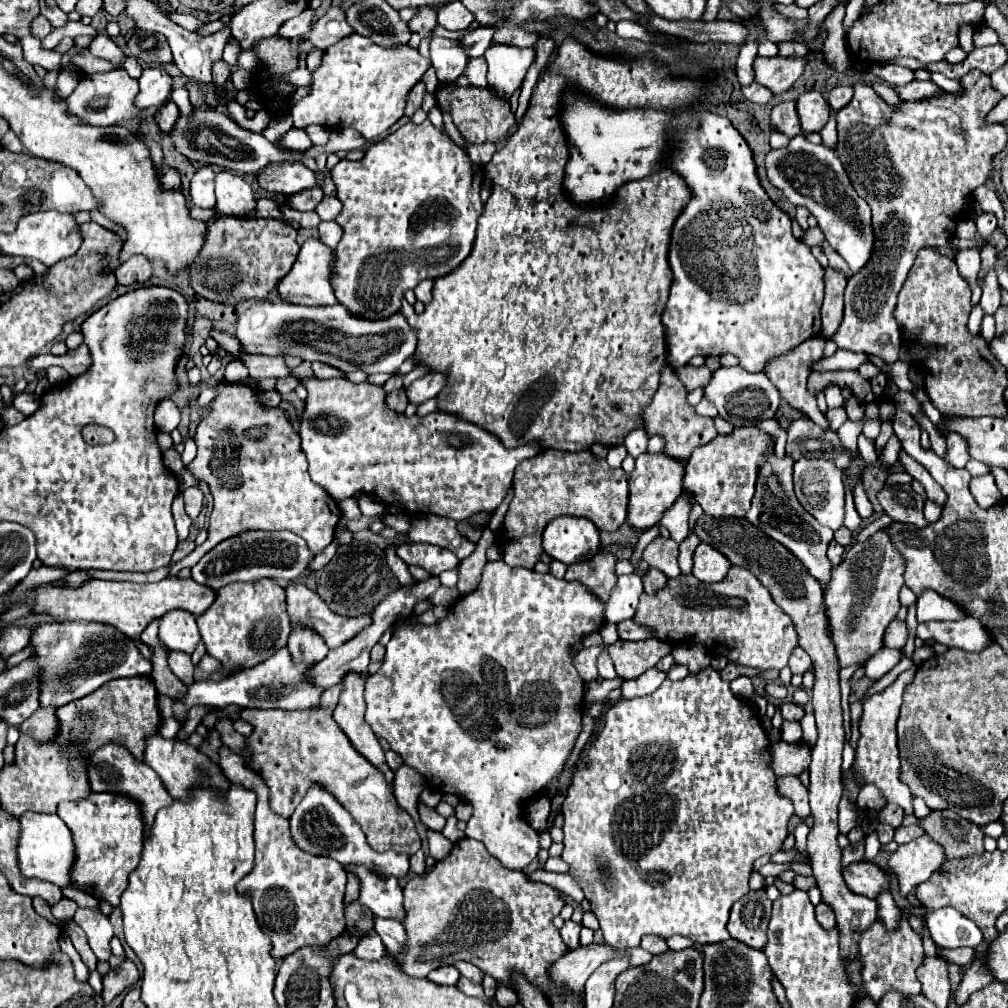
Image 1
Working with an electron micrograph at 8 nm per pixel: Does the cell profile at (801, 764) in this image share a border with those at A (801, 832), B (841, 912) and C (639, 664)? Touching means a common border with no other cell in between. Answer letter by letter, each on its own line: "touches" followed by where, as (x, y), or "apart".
A: apart
B: touches (809, 758)
C: apart

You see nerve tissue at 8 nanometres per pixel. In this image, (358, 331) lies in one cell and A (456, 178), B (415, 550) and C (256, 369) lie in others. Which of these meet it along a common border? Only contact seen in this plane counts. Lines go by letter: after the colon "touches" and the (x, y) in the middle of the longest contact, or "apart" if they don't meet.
A: touches (364, 318)
B: apart
C: touches (263, 354)

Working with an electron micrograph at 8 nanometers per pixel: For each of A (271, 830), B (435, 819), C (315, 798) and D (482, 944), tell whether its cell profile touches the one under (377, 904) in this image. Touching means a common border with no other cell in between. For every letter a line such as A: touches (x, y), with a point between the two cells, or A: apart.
A: touches (345, 871)
B: apart
C: touches (373, 868)
D: touches (402, 904)

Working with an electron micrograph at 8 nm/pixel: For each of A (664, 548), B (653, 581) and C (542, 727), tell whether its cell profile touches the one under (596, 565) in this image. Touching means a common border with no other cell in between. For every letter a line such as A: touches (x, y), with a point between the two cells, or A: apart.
A: apart
B: apart
C: touches (585, 587)

